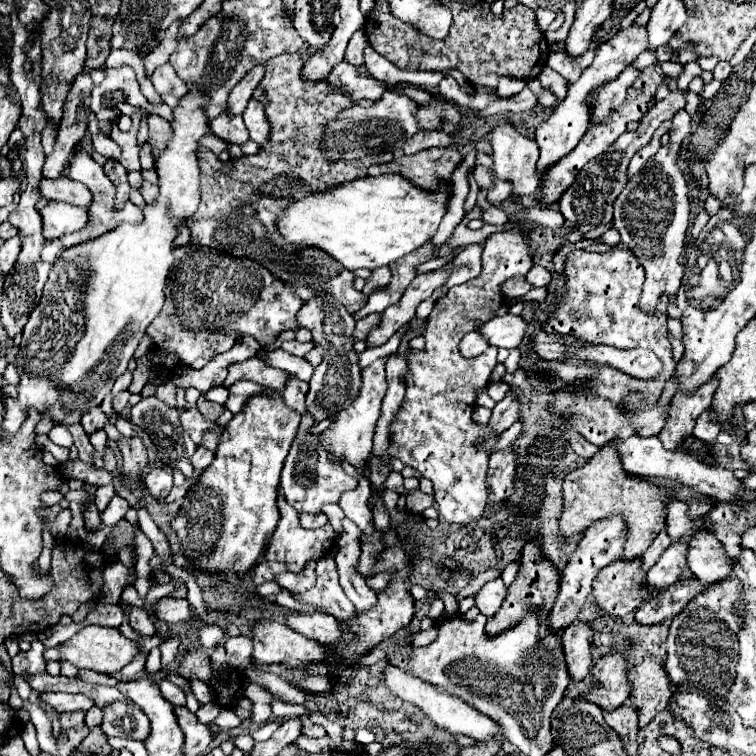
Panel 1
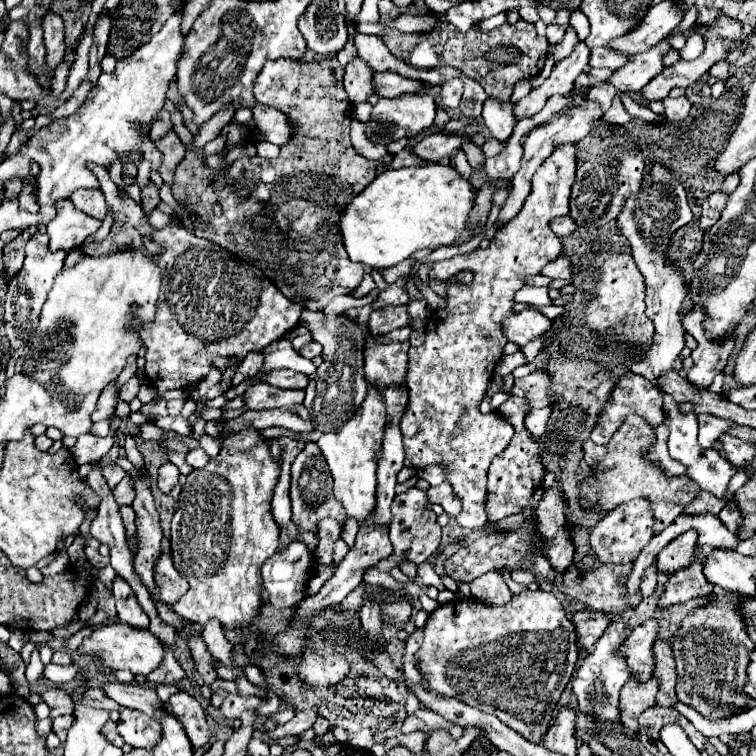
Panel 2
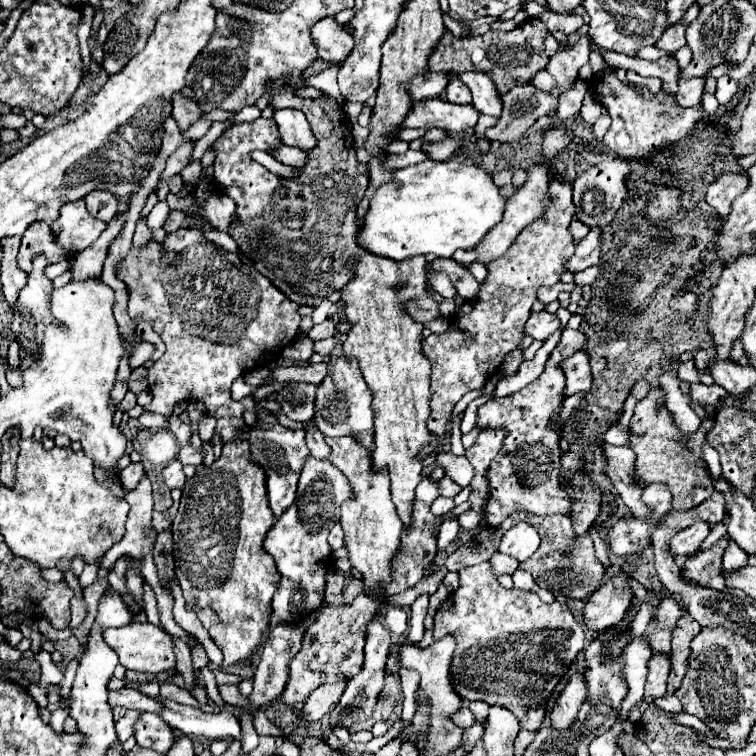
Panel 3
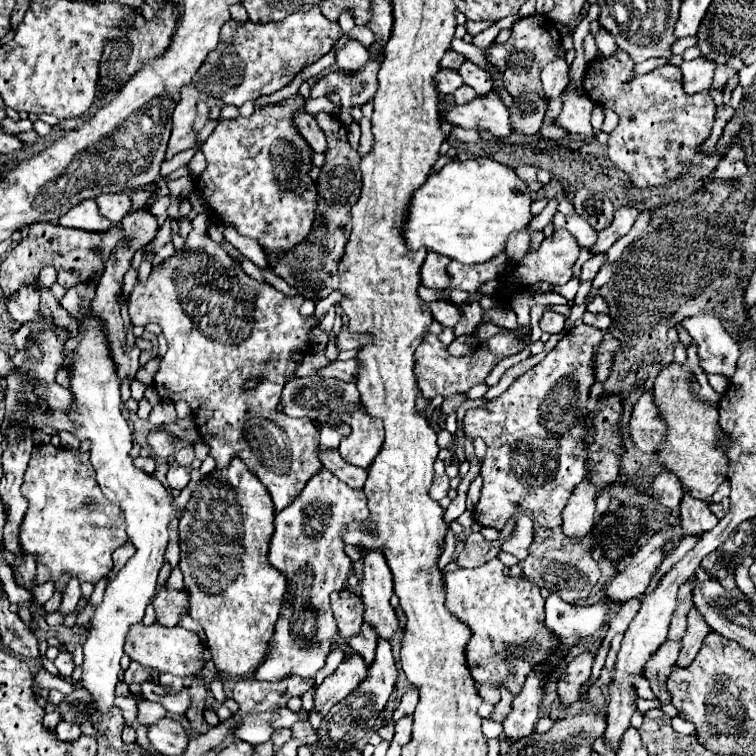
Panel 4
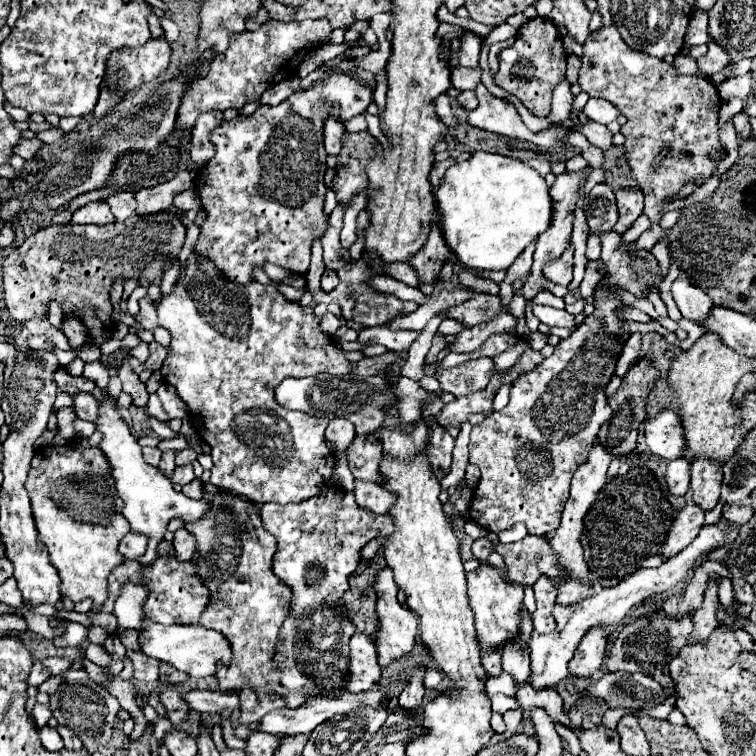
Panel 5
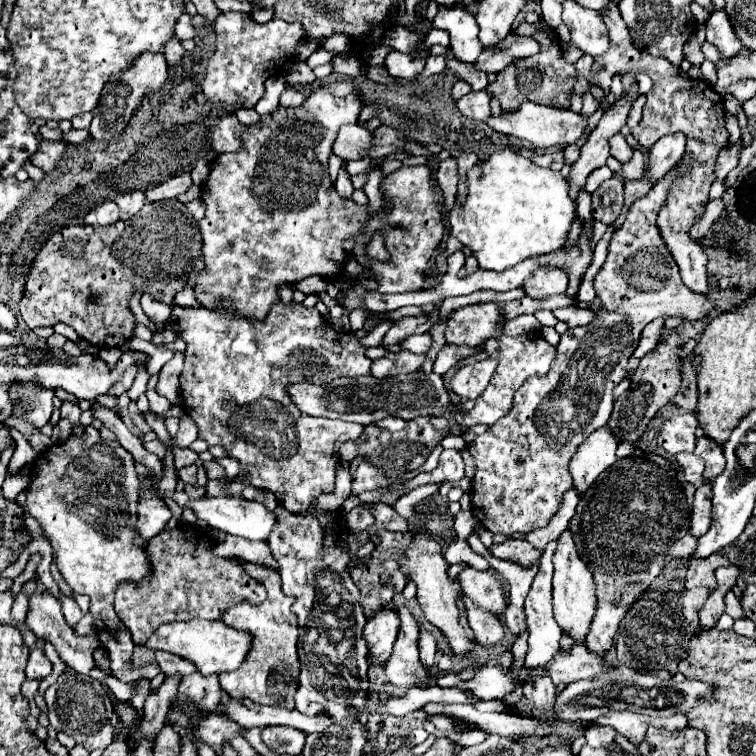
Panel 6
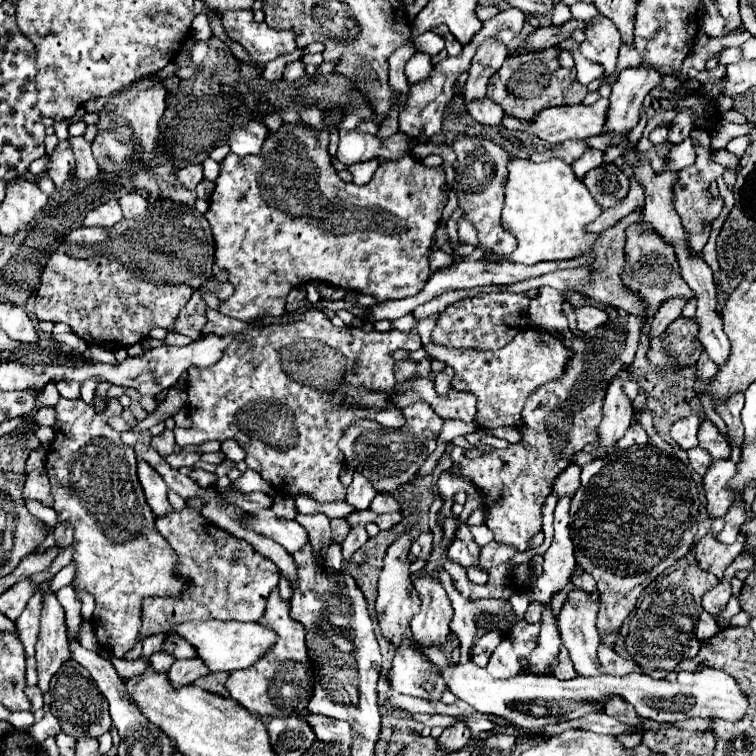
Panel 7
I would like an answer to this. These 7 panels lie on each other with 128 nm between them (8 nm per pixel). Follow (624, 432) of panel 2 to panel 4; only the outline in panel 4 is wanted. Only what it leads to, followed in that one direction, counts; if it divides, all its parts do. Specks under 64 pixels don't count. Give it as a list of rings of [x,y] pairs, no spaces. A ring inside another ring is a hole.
[[[670,364],[660,370],[654,380],[654,404],[660,410],[660,418],[666,424],[666,440],[658,448],[658,464],[676,474],[684,492],[696,500],[712,500],[712,494],[726,480],[724,452],[720,452],[720,426],[718,406],[698,402],[690,392],[688,376],[692,370],[688,364]]]

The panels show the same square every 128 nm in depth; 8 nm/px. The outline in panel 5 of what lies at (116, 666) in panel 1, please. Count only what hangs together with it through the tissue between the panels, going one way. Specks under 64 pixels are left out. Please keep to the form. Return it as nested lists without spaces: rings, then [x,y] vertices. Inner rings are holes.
[[[152,624],[138,632],[138,642],[140,642],[140,650],[146,656],[170,664],[192,678],[212,676],[216,674],[216,662],[222,662],[226,666],[232,658],[232,650],[228,650],[228,640],[224,640],[220,632],[212,632],[200,624],[178,624],[178,626]]]

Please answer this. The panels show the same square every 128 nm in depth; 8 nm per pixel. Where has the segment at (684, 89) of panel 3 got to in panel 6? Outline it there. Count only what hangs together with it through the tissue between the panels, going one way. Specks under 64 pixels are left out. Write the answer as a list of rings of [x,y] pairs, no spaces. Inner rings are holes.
[[[724,10],[714,12],[708,18],[706,42],[718,48],[720,60],[734,58],[740,52],[740,40],[736,40],[736,32],[732,32],[732,24],[728,24],[728,16],[724,16]]]

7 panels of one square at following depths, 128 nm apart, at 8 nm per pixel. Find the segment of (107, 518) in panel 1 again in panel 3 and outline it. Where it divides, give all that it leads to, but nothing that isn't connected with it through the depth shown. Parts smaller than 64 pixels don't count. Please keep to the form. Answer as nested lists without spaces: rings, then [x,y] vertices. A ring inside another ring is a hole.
[[[136,462],[136,464],[128,464],[128,466],[120,472],[120,482],[122,482],[122,488],[124,488],[126,492],[134,490],[134,488],[138,486],[138,482],[140,482],[142,474],[144,474],[144,466],[142,466],[140,462]]]

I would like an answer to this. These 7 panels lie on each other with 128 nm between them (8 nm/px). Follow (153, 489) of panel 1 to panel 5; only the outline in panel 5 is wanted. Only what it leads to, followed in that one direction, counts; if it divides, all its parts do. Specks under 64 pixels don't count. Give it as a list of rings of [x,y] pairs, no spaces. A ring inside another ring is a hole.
[[[188,464],[188,466],[176,466],[174,468],[174,474],[172,474],[172,478],[170,478],[174,484],[180,484],[180,486],[184,486],[184,484],[188,484],[188,482],[192,482],[194,480],[194,474],[192,474],[192,464]]]

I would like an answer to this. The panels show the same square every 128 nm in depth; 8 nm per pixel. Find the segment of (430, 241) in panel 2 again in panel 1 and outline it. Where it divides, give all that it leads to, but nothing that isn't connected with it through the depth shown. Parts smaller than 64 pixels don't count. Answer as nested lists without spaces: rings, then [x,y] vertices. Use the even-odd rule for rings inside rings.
[[[400,174],[358,178],[348,184],[338,184],[338,186],[318,190],[314,194],[294,200],[292,204],[288,204],[284,214],[278,216],[278,230],[282,238],[286,240],[286,244],[294,244],[298,250],[318,248],[348,270],[356,270],[356,268],[374,270],[380,266],[388,266],[390,262],[410,254],[412,250],[420,248],[426,240],[430,240],[436,234],[436,228],[442,216],[446,214],[450,196],[452,196],[452,190],[446,184],[440,184],[436,192],[424,192],[412,186]]]

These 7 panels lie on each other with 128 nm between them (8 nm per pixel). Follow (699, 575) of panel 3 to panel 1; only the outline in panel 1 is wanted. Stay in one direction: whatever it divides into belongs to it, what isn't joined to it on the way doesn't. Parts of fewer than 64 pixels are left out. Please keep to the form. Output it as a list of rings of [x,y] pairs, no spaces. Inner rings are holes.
[[[686,578],[678,580],[672,584],[672,588],[664,588],[664,592],[658,592],[652,600],[642,604],[642,608],[636,612],[636,622],[642,626],[652,626],[652,624],[662,624],[666,618],[676,616],[692,596],[698,596],[702,592],[702,586],[698,584],[696,578]]]

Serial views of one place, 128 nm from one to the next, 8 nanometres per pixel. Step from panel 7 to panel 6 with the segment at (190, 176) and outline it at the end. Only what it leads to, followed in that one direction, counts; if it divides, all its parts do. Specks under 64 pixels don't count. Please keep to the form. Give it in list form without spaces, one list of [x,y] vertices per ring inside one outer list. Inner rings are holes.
[[[182,172],[182,174],[174,176],[174,178],[170,178],[168,182],[160,184],[160,186],[156,186],[156,188],[152,188],[152,190],[146,190],[144,194],[146,194],[146,200],[148,200],[148,202],[172,200],[172,198],[176,198],[178,194],[186,192],[186,190],[190,188],[190,184],[192,184],[190,174],[188,174],[188,172]]]

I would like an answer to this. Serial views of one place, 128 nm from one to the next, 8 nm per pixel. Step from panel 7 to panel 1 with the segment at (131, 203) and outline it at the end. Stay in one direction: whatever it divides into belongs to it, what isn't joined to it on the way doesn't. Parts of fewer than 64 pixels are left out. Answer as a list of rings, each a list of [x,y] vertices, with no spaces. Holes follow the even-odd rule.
[[[60,176],[56,180],[42,178],[38,184],[38,192],[46,200],[60,200],[60,202],[70,202],[76,206],[84,206],[92,200],[92,194],[88,188],[82,188],[82,184],[76,184],[68,180],[66,176]]]

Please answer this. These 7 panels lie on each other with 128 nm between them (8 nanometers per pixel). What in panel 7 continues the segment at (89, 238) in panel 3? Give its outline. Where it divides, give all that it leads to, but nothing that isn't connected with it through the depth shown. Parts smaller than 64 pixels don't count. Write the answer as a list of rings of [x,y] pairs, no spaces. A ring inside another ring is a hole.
[[[110,200],[94,210],[90,210],[84,218],[84,226],[100,226],[100,228],[112,228],[122,220],[122,210],[116,200]]]

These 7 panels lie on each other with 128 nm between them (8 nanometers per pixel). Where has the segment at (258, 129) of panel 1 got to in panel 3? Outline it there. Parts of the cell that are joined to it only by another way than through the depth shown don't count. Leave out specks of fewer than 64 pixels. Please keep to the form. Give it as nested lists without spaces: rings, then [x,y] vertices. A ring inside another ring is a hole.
[[[274,110],[274,122],[280,132],[280,140],[286,146],[296,146],[302,150],[310,150],[312,144],[316,144],[316,138],[312,136],[310,124],[306,116],[300,110]]]

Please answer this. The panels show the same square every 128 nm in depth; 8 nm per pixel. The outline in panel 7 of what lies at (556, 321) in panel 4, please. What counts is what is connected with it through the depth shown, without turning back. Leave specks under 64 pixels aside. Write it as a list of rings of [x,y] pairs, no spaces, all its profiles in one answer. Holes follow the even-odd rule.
[[[582,306],[582,308],[576,308],[574,312],[576,312],[576,320],[578,320],[580,330],[602,326],[604,320],[608,320],[608,314],[598,306]]]

